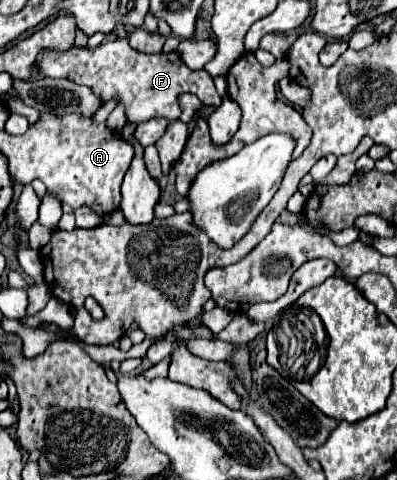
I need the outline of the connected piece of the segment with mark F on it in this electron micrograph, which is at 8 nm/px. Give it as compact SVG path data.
M125 40L105 42L95 50L73 46L67 52L43 52L37 66L47 78L69 78L77 84L87 84L105 102L111 96L117 96L119 102L127 106L127 120L137 124L151 118L177 120L181 116L179 96L185 92L195 94L205 106L217 108L221 104L221 96L215 90L213 78L209 78L203 70L189 70L179 52L141 54Z

